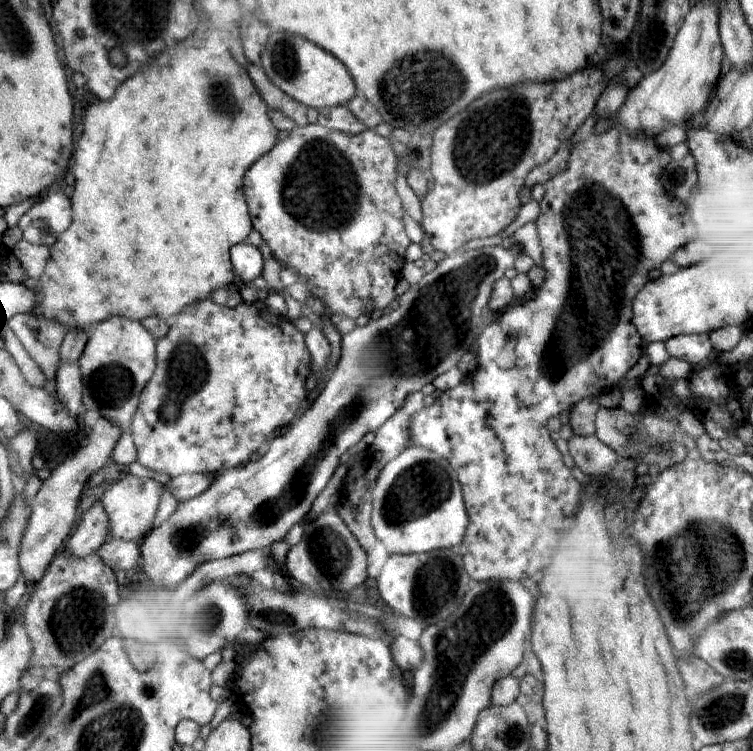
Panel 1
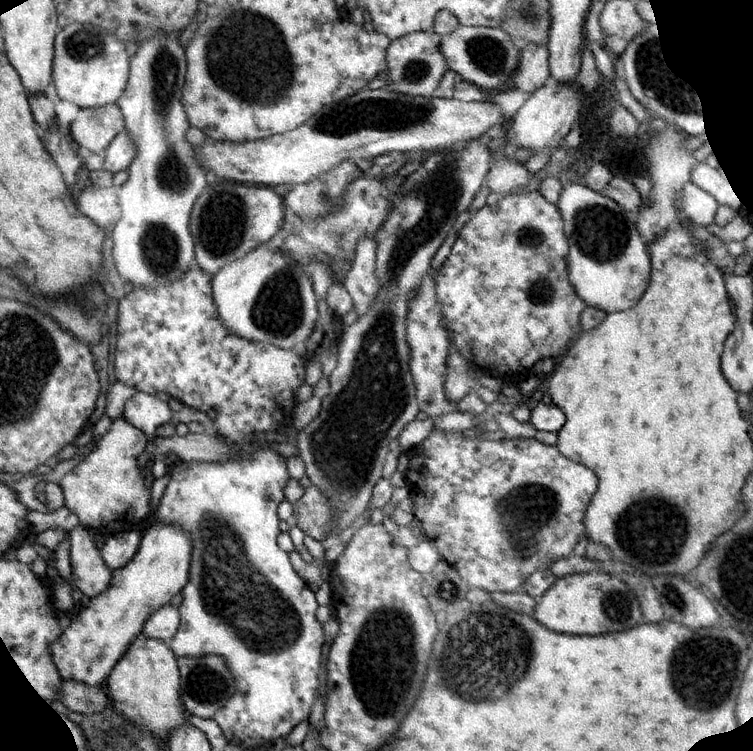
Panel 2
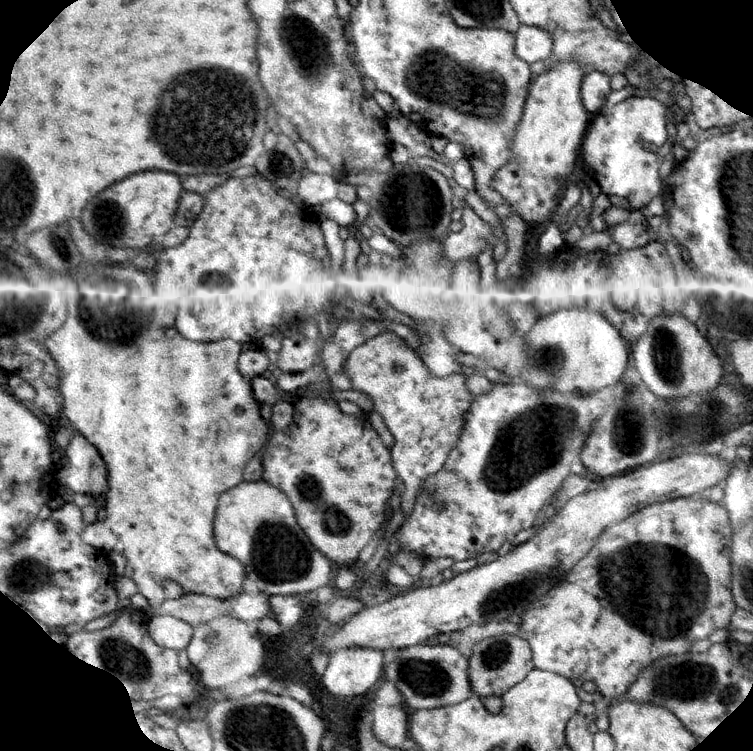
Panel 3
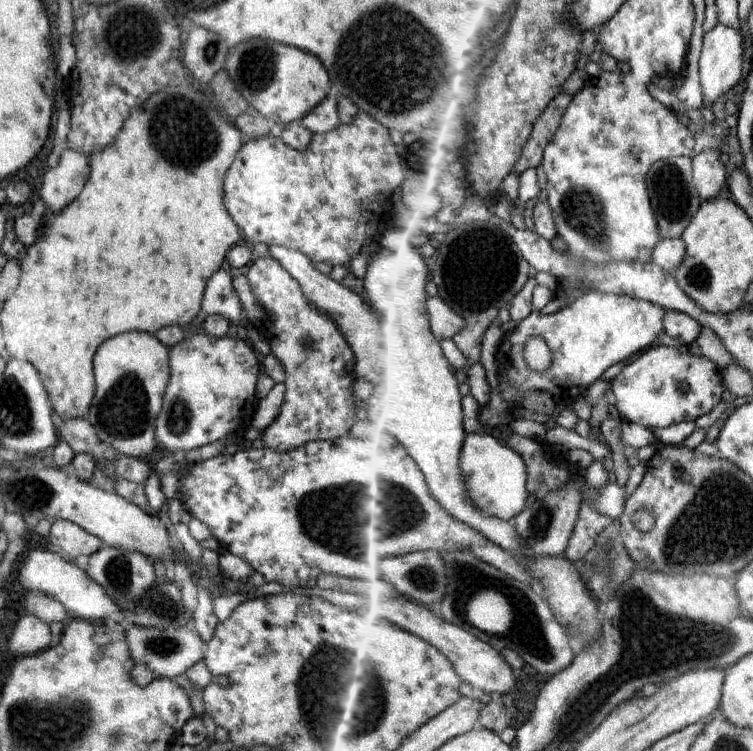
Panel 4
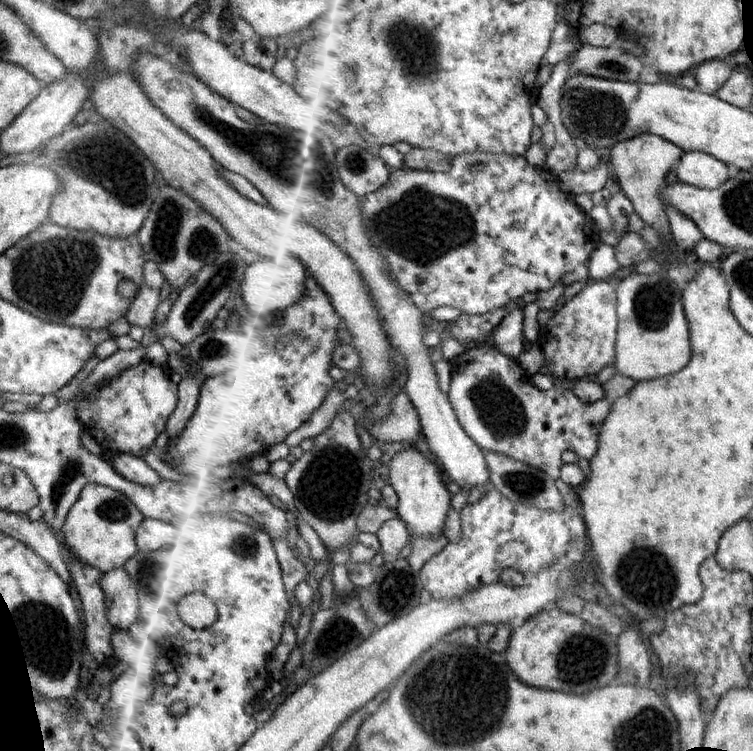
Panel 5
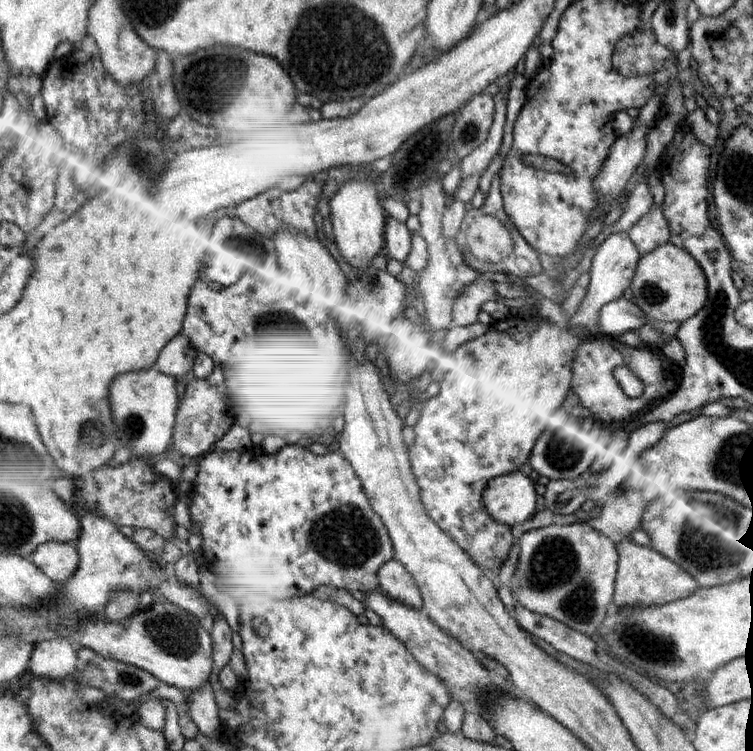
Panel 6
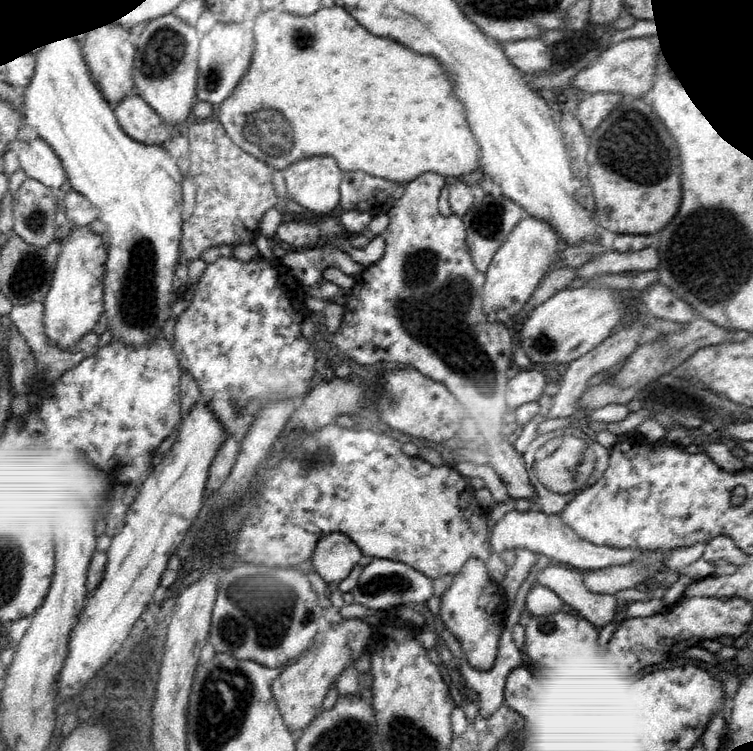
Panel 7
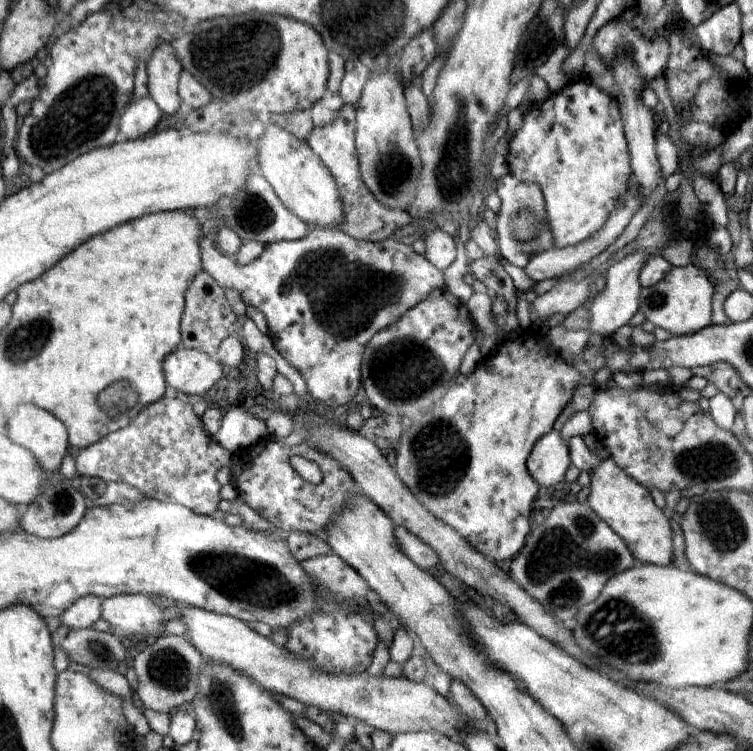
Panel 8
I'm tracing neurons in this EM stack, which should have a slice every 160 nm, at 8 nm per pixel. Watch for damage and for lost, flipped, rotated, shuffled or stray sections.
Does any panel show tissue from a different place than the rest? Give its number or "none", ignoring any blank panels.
none

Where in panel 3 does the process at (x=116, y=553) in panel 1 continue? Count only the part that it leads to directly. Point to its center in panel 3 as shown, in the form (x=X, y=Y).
(x=391, y=725)

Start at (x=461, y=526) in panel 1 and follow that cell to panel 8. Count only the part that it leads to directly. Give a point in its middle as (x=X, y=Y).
(x=549, y=461)

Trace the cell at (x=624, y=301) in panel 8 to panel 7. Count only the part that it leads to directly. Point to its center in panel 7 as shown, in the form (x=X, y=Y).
(x=600, y=610)

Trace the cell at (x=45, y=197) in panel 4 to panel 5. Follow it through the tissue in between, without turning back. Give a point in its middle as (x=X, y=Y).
(x=736, y=548)

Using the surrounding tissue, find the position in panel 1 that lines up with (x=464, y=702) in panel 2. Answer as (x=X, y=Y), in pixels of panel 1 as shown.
(x=456, y=47)

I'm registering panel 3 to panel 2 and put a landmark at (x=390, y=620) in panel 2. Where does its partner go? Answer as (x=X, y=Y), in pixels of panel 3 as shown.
(x=321, y=118)

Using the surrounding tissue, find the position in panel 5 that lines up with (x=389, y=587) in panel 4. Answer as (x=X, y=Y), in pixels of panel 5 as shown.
(x=377, y=151)

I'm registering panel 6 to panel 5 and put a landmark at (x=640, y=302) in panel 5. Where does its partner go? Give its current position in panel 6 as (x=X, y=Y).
(x=136, y=440)

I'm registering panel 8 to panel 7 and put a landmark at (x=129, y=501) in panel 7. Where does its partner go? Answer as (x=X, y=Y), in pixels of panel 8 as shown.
(x=416, y=650)

